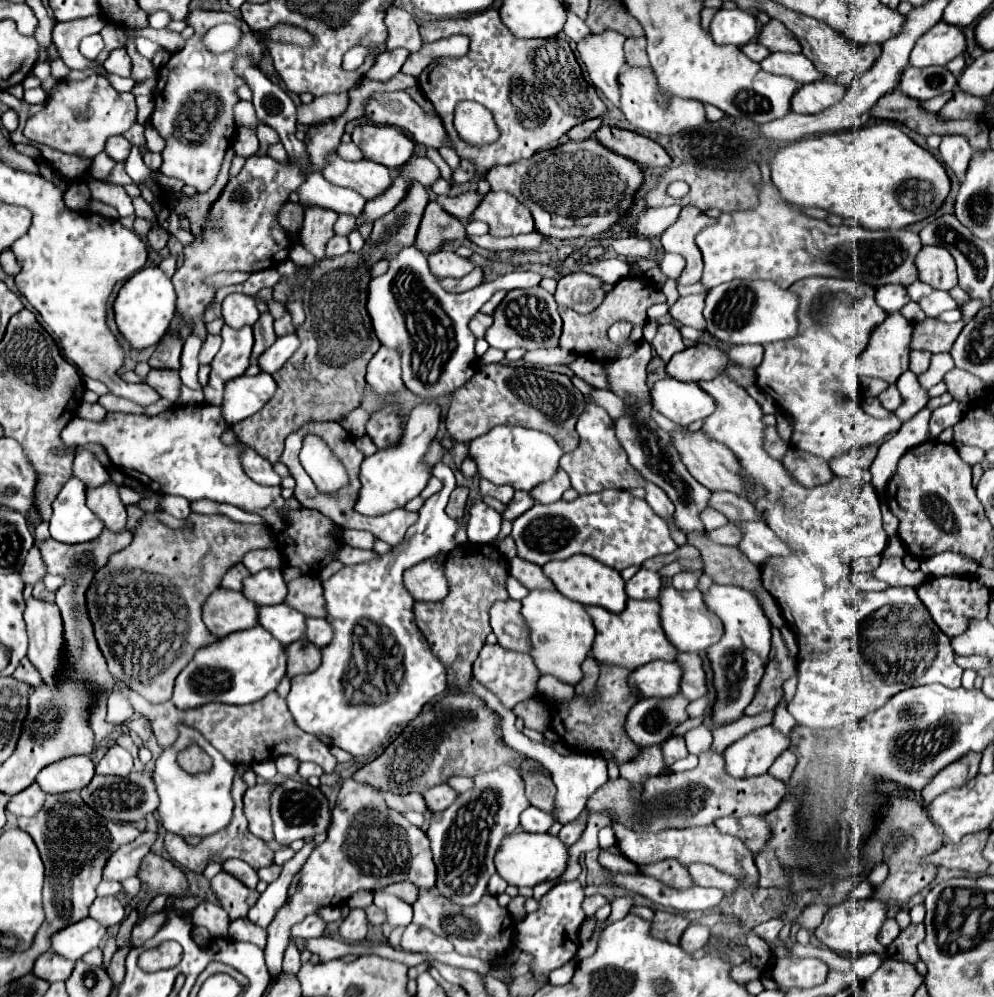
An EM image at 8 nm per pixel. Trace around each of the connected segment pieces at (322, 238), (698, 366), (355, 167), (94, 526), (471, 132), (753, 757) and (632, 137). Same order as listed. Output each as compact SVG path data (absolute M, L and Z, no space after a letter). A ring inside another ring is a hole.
M305 208L305 222L299 232L301 246L307 248L315 258L325 258L327 242L335 236L333 224L337 214L323 208Z
M695 344L683 352L677 352L667 362L667 374L683 382L703 382L717 378L727 364L729 354L725 350L707 344Z
M331 152L327 156L323 176L335 186L343 186L359 192L367 200L383 194L391 184L389 168L385 168L383 164L371 160L347 162L337 152Z
M71 476L53 502L49 532L53 540L65 544L81 544L101 536L105 526L85 504L85 482Z
M459 102L456 105L455 130L470 145L491 144L499 136L491 112L477 102Z
M771 724L757 728L725 748L725 768L735 778L765 774L789 746L789 736L779 732Z
M603 126L597 130L595 138L599 144L609 148L611 152L617 152L619 156L625 156L633 162L637 162L641 168L655 168L655 166L669 166L671 158L669 154L651 138L639 136L629 130Z

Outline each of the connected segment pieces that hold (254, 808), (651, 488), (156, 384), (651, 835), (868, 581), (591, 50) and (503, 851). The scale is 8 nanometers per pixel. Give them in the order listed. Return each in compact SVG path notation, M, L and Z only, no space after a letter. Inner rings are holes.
M255 784L255 786L247 788L247 792L243 796L245 816L249 820L249 832L265 842L273 840L271 816L269 816L269 794L273 788L275 788L275 784L265 784L265 786Z
M645 480L643 482L643 488L647 492L645 500L655 510L655 514L659 514L661 518L673 516L673 512L675 512L673 502L669 500L669 496L665 496L665 492L661 492L661 488L657 488L657 484L649 484L649 480Z
M151 370L145 378L145 384L153 386L153 390L161 398L165 398L169 402L175 402L177 396L179 396L181 380L179 380L179 374L173 372L173 370Z
M613 822L613 830L619 852L623 852L623 856L635 862L637 866L645 866L661 860L677 860L687 868L687 864L705 862L741 878L741 882L745 884L755 884L757 880L755 854L749 848L745 848L745 842L741 838L719 832L715 824L709 824L705 828L667 828L661 832L633 832L627 826Z
M853 572L853 584L861 590L887 590L889 586L881 580L877 580L873 574L855 574Z
M605 30L601 34L587 36L577 46L579 56L581 56L593 84L617 108L621 106L621 102L619 102L619 74L621 74L621 68L625 66L623 42L625 42L625 36L621 36L613 30Z
M529 832L511 834L501 842L501 848L495 856L495 866L497 872L503 876L503 880L507 880L509 884L533 888L535 884L559 878L567 870L569 846L551 834L529 834Z

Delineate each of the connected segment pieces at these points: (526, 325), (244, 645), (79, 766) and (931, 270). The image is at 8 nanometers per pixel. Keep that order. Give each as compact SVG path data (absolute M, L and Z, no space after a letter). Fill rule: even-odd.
M533 286L527 290L511 290L503 298L503 302L493 312L493 326L485 334L485 340L489 346L499 350L511 350L511 348L525 348L525 350L537 350L537 348L555 348L559 344L561 336L561 316L557 310L557 302L553 294L543 290L541 286Z
M263 626L233 632L213 646L201 648L197 656L177 676L173 704L181 710L197 708L209 702L251 704L273 692L285 676L285 646L277 642Z
M69 756L55 764L45 766L37 774L37 784L47 794L61 794L61 792L79 792L83 790L95 774L95 766L89 756Z
M923 246L915 264L919 270L919 280L937 290L951 290L959 284L955 260L941 246Z

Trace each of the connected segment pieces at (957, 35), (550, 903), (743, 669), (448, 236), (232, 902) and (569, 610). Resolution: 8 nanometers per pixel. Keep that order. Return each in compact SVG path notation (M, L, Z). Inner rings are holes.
M939 20L937 26L933 26L917 44L913 46L913 52L909 56L909 64L917 68L927 66L945 66L957 56L963 56L967 52L967 38L963 30L959 30L953 24L947 24L945 20Z
M577 880L573 882L561 882L553 886L541 900L539 910L533 914L527 914L523 922L517 924L517 938L515 944L523 952L527 952L531 960L531 972L539 976L549 976L551 970L561 968L569 960L575 958L581 942L579 942L579 928L585 922L585 912L581 908L581 902L585 898L585 892Z
M715 584L709 592L705 592L705 604L725 624L723 638L707 650L707 656L715 672L715 688L717 688L717 700L713 704L713 720L715 724L729 724L743 716L743 710L753 700L755 690L765 674L771 650L771 624L765 618L757 598L751 592L737 586Z
M429 202L417 232L415 248L427 254L437 252L443 244L465 238L465 226L451 214L447 214L437 202Z
M219 872L211 880L211 888L217 894L221 906L231 916L231 920L247 916L249 908L253 908L255 902L259 900L259 892L257 890L249 890L245 884L241 884L229 872Z
M531 590L521 600L521 616L531 628L531 644L533 644L533 660L541 674L553 674L567 684L577 684L581 680L581 662L587 658L595 628L593 620L587 614L585 606L573 600L567 600L557 590Z

